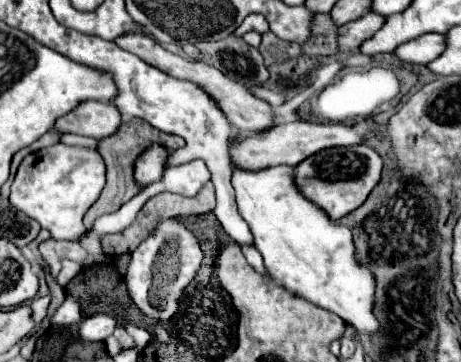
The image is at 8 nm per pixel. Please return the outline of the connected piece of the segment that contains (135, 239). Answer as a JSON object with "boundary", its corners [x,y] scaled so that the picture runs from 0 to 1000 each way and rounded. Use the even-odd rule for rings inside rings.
{"boundary":[[[447,506],[434,533],[416,550],[408,544],[395,544],[395,539],[382,539],[382,533],[347,533],[347,539],[334,539],[330,550],[321,550],[312,561],[312,572],[304,577],[304,588],[295,594],[291,616],[282,627],[273,627],[269,638],[260,644],[226,649],[226,660],[219,660],[219,677],[226,682],[226,693],[234,704],[265,704],[265,699],[286,699],[317,655],[330,649],[330,638],[338,638],[338,622],[369,605],[369,599],[399,599],[399,594],[434,594],[434,588],[456,588],[469,566],[469,544],[464,544],[464,511],[460,506]],[[239,655],[256,655],[256,660],[239,660]]]}

